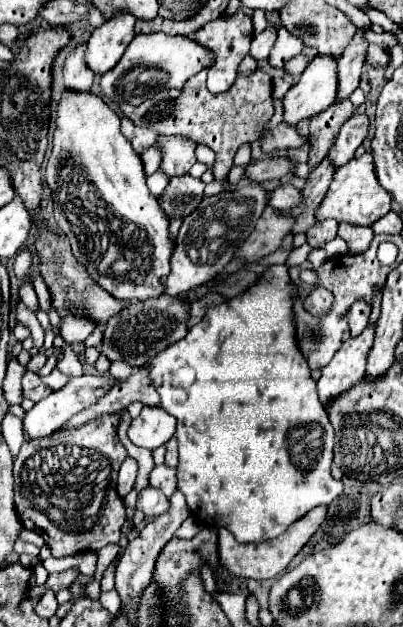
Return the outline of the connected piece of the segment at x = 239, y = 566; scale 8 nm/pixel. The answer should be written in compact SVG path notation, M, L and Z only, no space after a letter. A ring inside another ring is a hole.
M317 506L309 514L299 518L285 534L277 536L275 540L265 540L259 544L239 544L233 538L233 534L229 534L229 530L219 528L219 560L233 576L255 578L255 580L275 578L279 572L283 572L289 566L293 556L307 544L307 540L317 532L317 528L323 524L325 518L327 518L327 506Z

